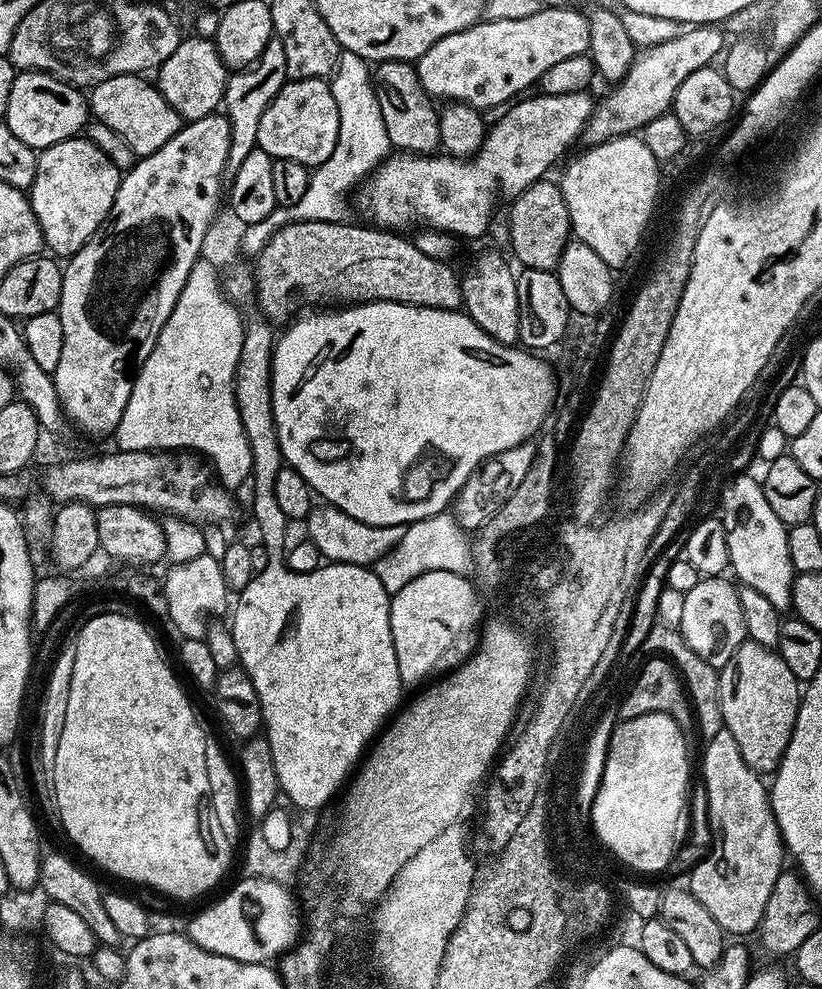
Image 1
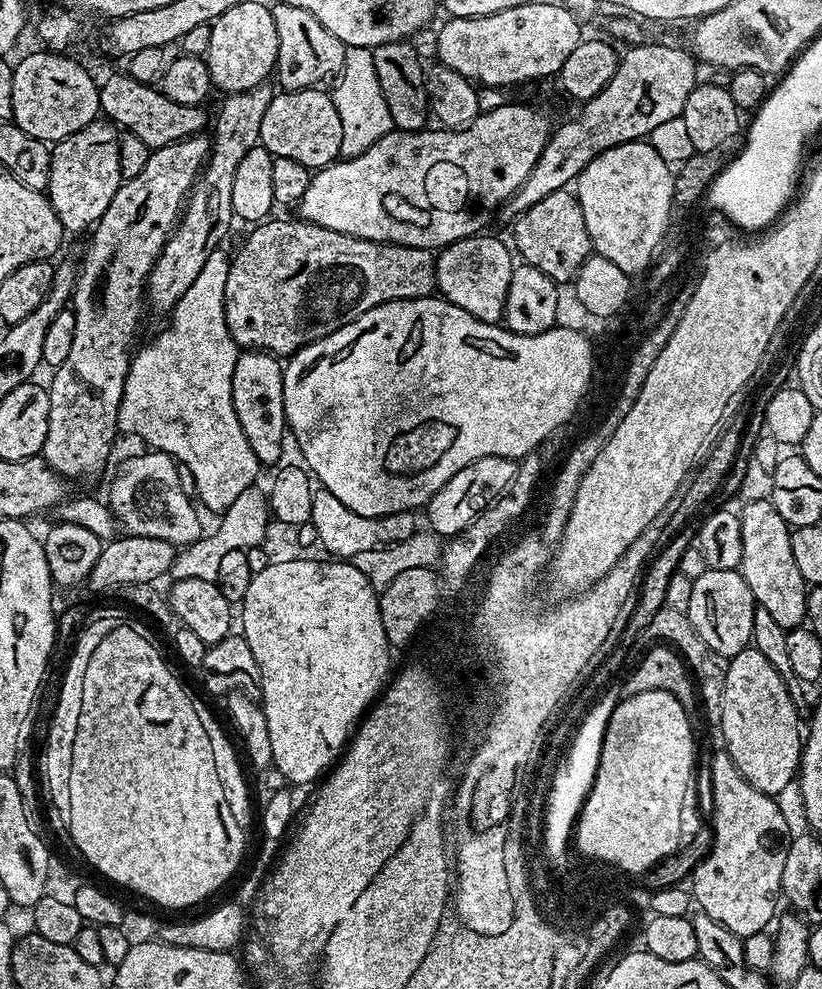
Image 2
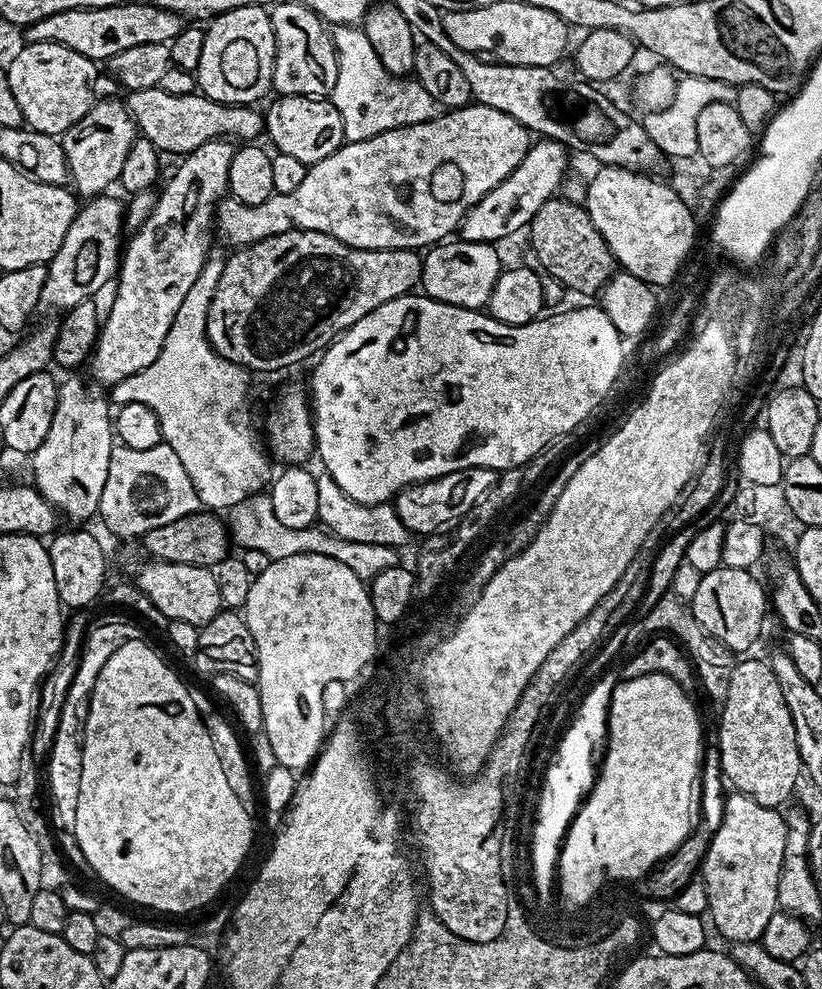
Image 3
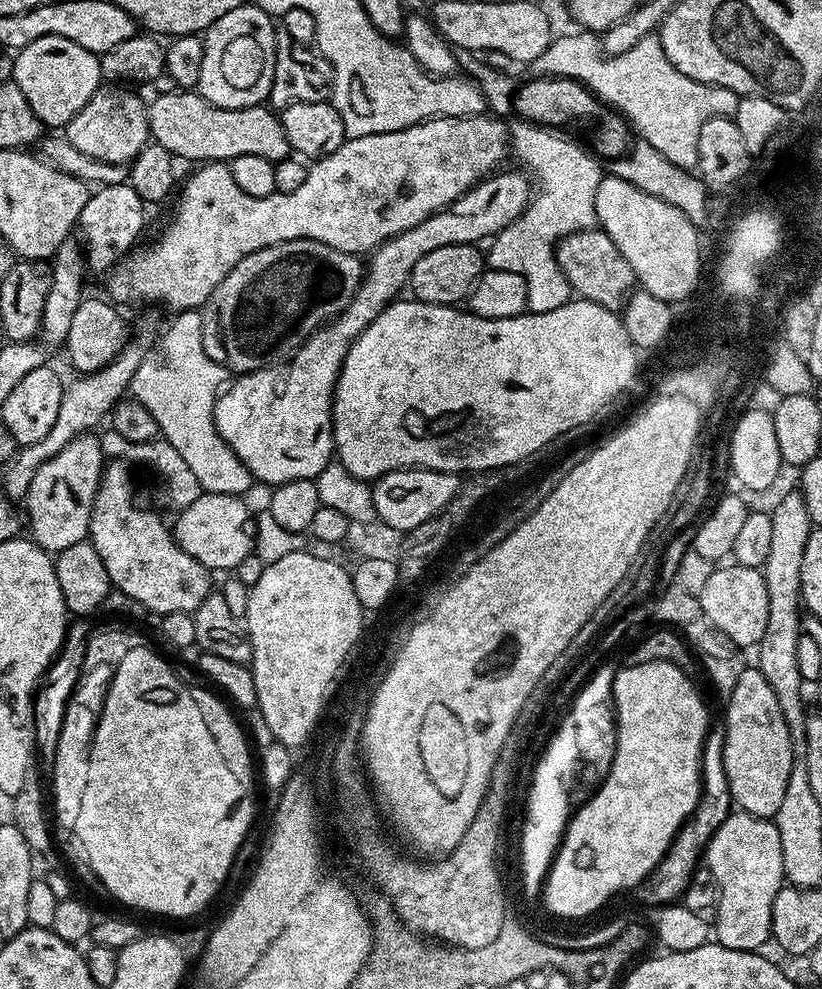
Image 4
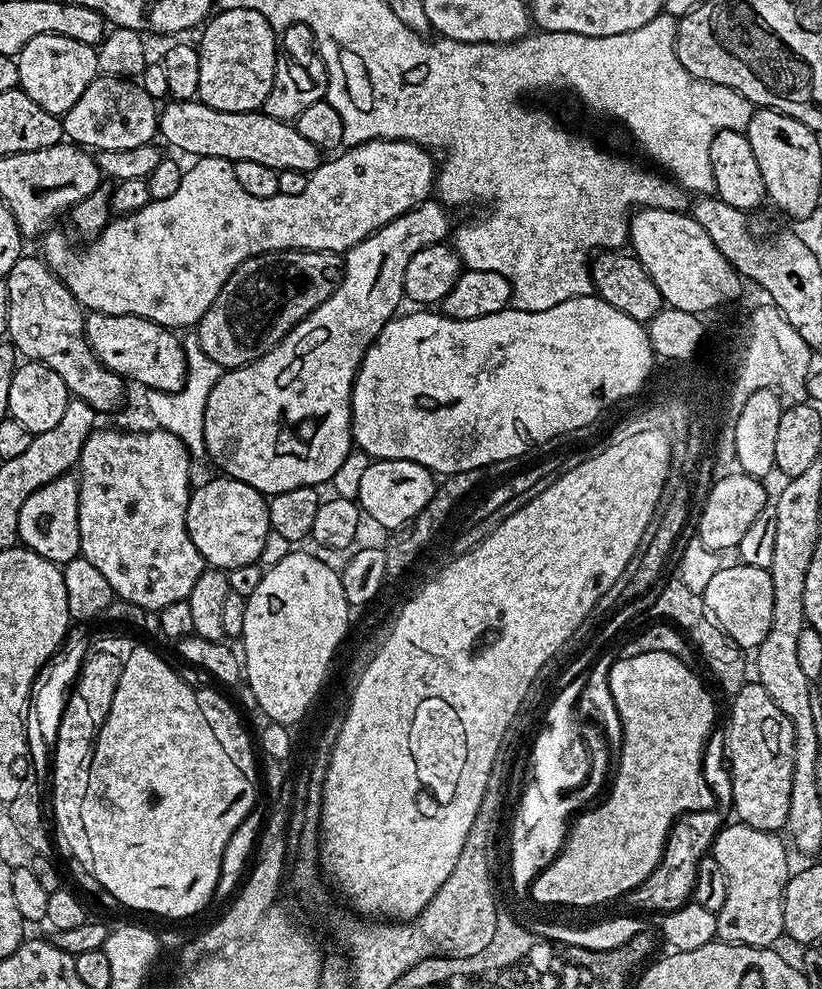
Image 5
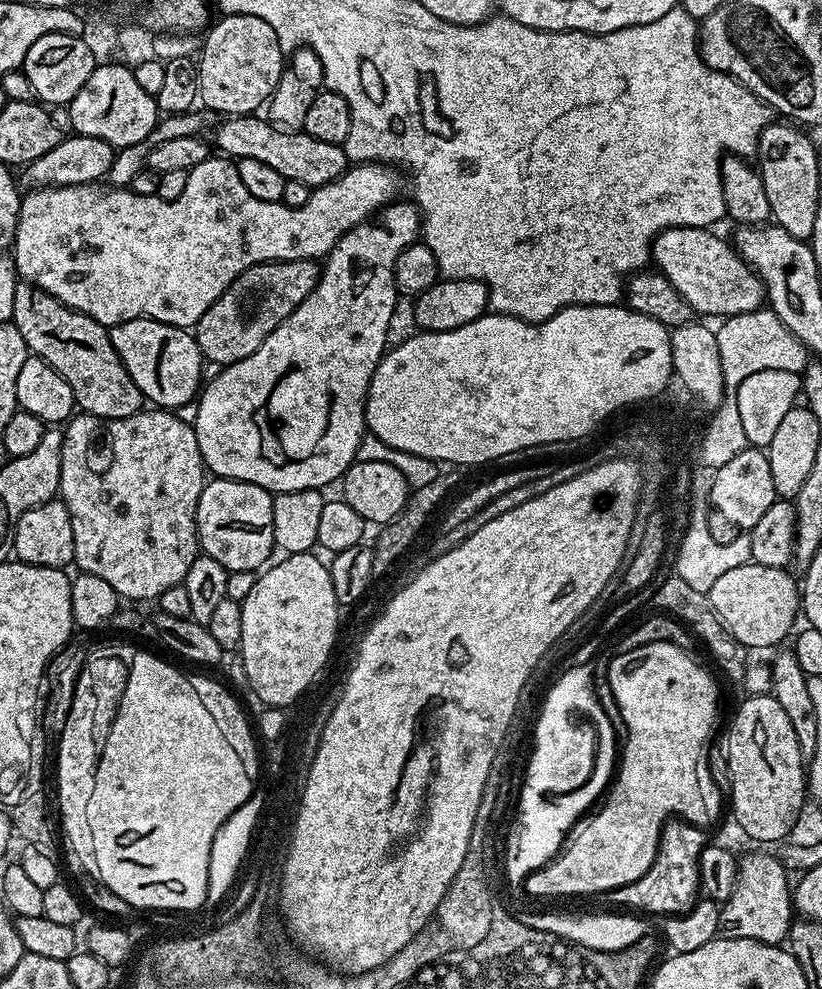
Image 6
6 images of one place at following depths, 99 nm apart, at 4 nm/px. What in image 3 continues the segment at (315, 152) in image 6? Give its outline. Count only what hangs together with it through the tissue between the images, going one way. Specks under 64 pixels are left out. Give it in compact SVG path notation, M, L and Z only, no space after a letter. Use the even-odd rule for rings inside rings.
M155 87L129 91L126 96L126 103L128 113L132 115L132 121L136 124L139 135L145 140L154 142L154 146L164 154L168 154L168 152L187 154L198 150L198 146L202 146L202 142L207 140L231 138L236 142L252 142L257 139L256 135L261 135L264 126L263 115L259 111L256 113L255 107L242 104L219 104L203 94L175 96L174 94L166 94L166 90L162 90L160 87Z

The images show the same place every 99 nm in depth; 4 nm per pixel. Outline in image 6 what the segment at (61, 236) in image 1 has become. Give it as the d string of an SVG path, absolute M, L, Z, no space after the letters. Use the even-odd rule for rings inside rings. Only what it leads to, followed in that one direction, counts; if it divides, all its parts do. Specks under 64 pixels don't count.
M124 62L114 63L97 63L90 78L86 78L86 86L82 86L66 106L66 112L75 135L102 138L102 142L119 150L147 141L148 135L156 129L158 109L156 98L138 86L132 68Z

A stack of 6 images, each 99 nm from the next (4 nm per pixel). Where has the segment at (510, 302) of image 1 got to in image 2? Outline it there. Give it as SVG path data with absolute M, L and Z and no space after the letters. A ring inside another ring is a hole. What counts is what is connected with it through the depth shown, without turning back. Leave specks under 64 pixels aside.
M488 235L468 236L465 240L459 240L439 249L435 253L436 286L443 299L466 310L466 314L487 324L500 324L504 319L506 290L510 290L514 252L507 243L504 245L498 237Z

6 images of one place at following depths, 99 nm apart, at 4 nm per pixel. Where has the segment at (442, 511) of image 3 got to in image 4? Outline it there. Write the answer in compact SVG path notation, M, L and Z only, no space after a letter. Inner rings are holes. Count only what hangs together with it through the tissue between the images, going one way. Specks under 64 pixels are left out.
M417 467L399 468L377 478L370 488L370 500L372 496L372 508L376 511L374 516L377 521L405 533L438 515L457 496L461 487L461 477L455 472Z

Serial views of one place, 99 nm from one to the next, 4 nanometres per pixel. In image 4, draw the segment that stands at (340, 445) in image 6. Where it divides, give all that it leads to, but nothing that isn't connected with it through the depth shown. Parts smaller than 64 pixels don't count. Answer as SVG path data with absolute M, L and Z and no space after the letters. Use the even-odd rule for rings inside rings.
M497 171L487 178L466 190L449 207L436 212L430 218L418 222L410 230L390 238L385 244L371 253L366 264L364 281L358 286L354 298L333 320L317 328L304 344L291 357L271 368L259 368L257 372L245 372L237 375L236 380L227 385L217 395L216 405L212 413L216 423L216 433L234 450L234 454L250 470L253 481L260 480L267 486L285 484L295 480L315 480L326 466L333 463L336 443L332 437L332 396L336 393L336 380L342 370L342 362L350 350L350 346L386 310L393 300L405 291L406 285L411 281L414 262L422 258L422 254L430 254L430 250L438 250L438 246L451 244L479 245L480 240L487 241L495 238L506 226L513 224L522 213L527 210L534 195L533 185L523 171L516 172Z

